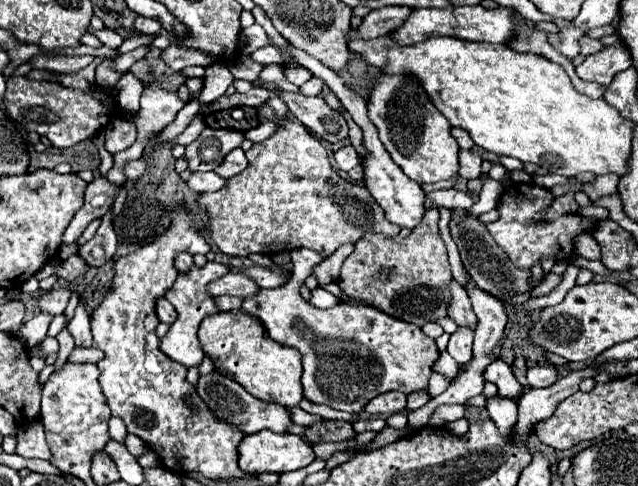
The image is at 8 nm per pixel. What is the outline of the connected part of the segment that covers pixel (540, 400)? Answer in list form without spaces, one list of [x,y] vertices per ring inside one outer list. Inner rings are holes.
[[[586,367],[582,371],[576,371],[568,377],[564,377],[562,381],[556,381],[550,387],[530,389],[528,393],[524,393],[522,399],[518,401],[518,429],[520,429],[520,433],[530,433],[538,421],[550,417],[552,411],[560,405],[560,401],[564,401],[566,397],[570,397],[572,393],[578,391],[580,379],[594,377],[594,373],[596,373],[594,367]]]

